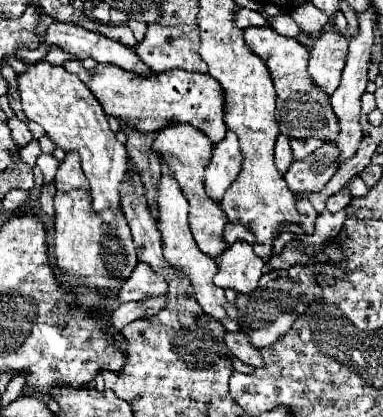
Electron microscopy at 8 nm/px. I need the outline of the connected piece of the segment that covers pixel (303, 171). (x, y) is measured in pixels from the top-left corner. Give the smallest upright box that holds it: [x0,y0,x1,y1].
[285,142,339,192]

